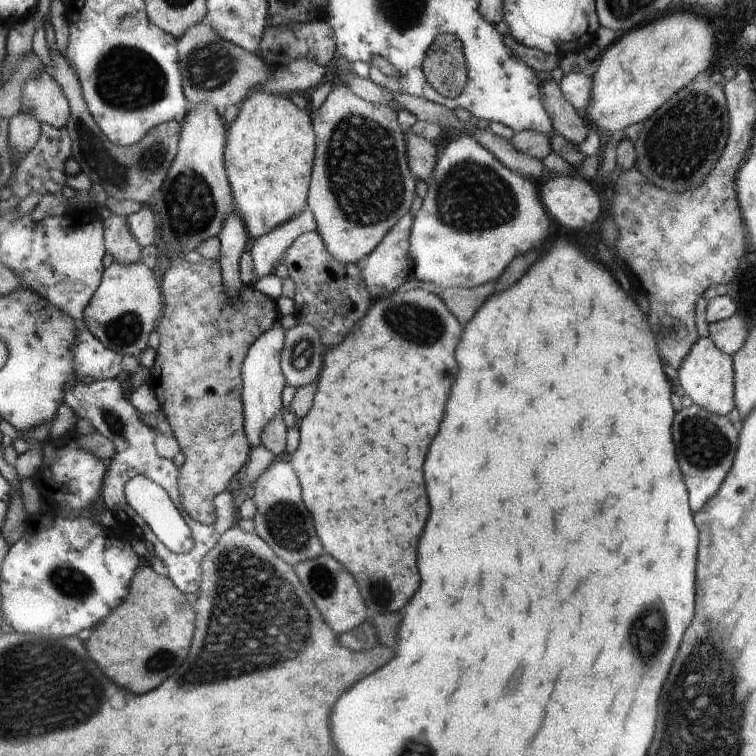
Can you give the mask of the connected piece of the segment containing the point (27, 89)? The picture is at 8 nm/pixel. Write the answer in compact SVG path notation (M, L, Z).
M45 68L22 84L21 111L60 129L66 127L72 110L60 82L49 71Z

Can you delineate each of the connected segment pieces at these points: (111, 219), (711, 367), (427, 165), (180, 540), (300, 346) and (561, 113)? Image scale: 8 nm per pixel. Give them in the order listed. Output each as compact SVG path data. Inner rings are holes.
M109 215L104 222L104 237L108 253L120 263L138 263L141 261L142 246L132 233L128 217Z
M698 337L690 346L680 365L672 371L674 384L681 394L689 396L691 402L711 414L726 416L734 406L734 372L732 358L723 354L709 337Z
M413 130L405 132L408 165L412 173L426 183L432 180L437 164L437 148L433 141L423 138Z
M139 475L128 482L126 494L129 504L145 519L146 523L149 523L151 530L169 547L169 550L175 554L193 550L194 538L191 527L160 483Z
M298 322L287 331L282 368L288 386L298 389L317 381L324 365L326 350L319 331L311 323Z
M540 83L541 102L549 115L555 134L577 146L585 140L587 128L585 120L577 115L575 109L567 102L558 84Z

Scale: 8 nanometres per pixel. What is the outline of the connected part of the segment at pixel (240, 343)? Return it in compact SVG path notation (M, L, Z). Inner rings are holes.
M175 255L172 263L167 266L169 268L164 272L162 282L163 316L156 328L160 344L151 369L150 385L154 388L168 424L186 456L185 464L180 467L182 503L194 519L205 525L212 525L217 520L215 498L229 488L231 478L245 466L252 447L244 431L244 362L257 340L276 328L280 313L276 299L254 290L252 283L248 281L247 287L236 297L230 297L218 259L193 263ZM215 430L235 430L235 434L217 438Z

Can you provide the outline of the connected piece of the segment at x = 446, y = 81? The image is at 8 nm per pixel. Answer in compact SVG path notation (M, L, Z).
M441 33L437 36L425 57L423 72L439 94L457 98L466 81L466 64L456 34Z

